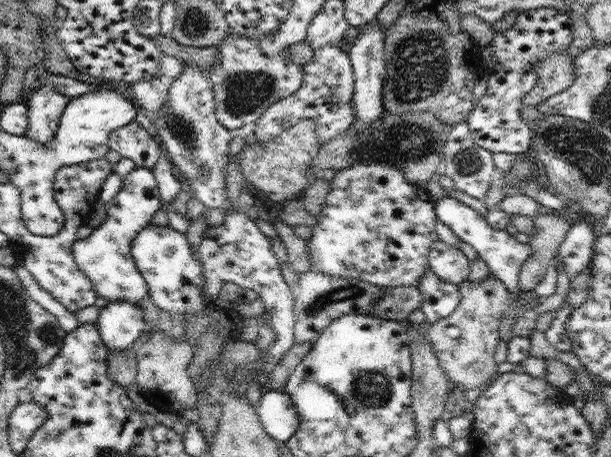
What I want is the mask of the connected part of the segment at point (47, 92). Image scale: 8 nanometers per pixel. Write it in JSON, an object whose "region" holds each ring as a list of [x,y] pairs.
{"region":[[[52,85],[37,86],[28,98],[29,128],[27,135],[39,143],[50,143],[60,125],[60,117],[70,102]]]}

